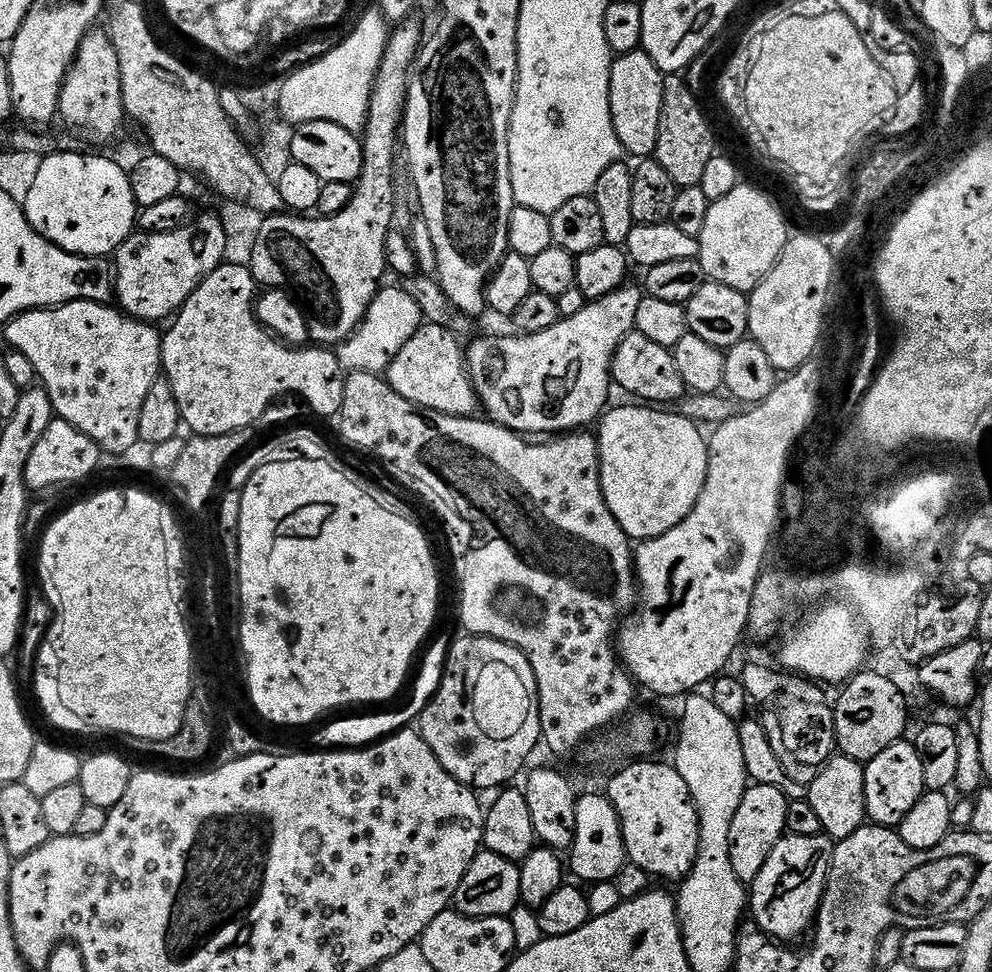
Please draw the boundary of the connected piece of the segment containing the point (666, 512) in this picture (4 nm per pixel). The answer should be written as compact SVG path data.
M640 402L628 403L632 404L609 407L599 417L600 432L595 433L596 454L600 459L600 496L618 526L622 526L633 541L639 542L670 530L670 526L690 514L706 478L708 442L696 421L688 420L675 410L645 406Z

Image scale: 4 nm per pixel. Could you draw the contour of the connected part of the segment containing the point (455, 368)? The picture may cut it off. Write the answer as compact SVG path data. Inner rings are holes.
M427 322L421 323L420 327L414 330L410 338L406 339L401 348L393 354L386 369L389 386L421 410L429 408L451 416L466 416L475 413L478 408L476 393L472 390L472 382L468 378L468 373L464 371L461 345L458 346L456 343L458 343L457 337L447 332L442 326Z

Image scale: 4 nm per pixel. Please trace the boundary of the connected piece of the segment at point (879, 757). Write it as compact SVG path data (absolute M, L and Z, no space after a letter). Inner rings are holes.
M901 738L895 740L886 750L874 754L874 758L863 761L864 766L864 815L871 823L885 826L899 825L902 818L910 811L910 806L918 802L918 798L924 793L925 786L922 782L922 758L918 754L915 743L911 739Z

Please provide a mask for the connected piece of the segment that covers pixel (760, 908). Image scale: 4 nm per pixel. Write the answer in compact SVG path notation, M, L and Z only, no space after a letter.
M785 834L781 836L778 842L774 842L774 850L770 850L770 854L766 854L766 862L762 862L762 870L758 870L758 874L750 882L750 887L746 892L747 907L750 909L750 912L752 908L752 920L756 923L753 925L759 931L763 932L766 936L771 936L777 942L792 942L795 936L800 936L803 932L805 935L811 929L816 918L816 911L820 909L820 899L824 893L824 883L828 881L828 867L830 866L830 858L832 857L832 846L833 841L823 834L818 836L814 834Z

